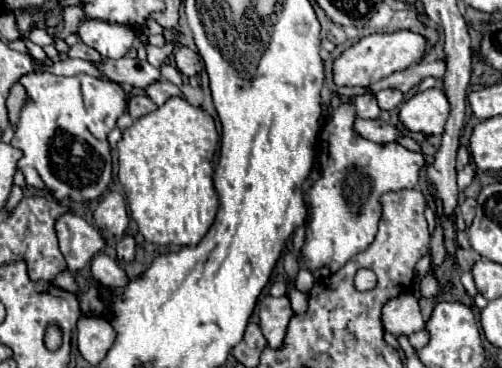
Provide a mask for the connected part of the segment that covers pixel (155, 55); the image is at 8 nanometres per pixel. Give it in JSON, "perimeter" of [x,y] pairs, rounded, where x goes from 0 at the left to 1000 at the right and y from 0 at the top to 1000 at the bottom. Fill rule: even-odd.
{"perimeter":[[[281,92],[277,101],[283,120],[289,128],[293,144],[293,166],[301,177],[317,185],[327,171],[327,166],[335,158],[335,152],[343,144],[347,120],[337,114],[331,117],[327,128],[313,130],[293,117],[291,109],[293,98],[289,92]]]}

